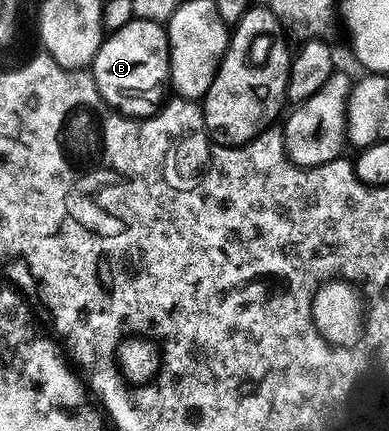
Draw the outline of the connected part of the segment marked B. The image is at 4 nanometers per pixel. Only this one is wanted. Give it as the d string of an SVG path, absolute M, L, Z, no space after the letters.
M133 19L126 27L108 33L94 55L90 72L105 103L117 113L137 119L151 117L161 108L164 88L170 85L167 28L159 21Z

